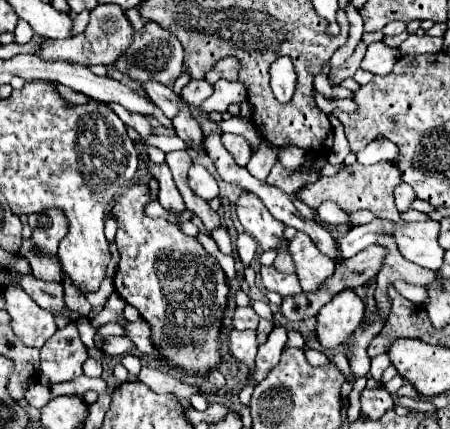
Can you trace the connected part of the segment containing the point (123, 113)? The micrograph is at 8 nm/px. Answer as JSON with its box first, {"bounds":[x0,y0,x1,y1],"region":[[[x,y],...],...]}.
{"bounds":[108,103,152,137],"region":[[[110,103],[108,107],[112,107],[114,111],[116,111],[116,115],[126,123],[126,127],[132,127],[132,129],[136,129],[142,137],[148,137],[148,135],[152,135],[152,127],[148,125],[148,121],[146,121],[146,117],[144,115],[138,115],[138,113],[132,113],[132,111],[126,111],[122,105],[118,105],[118,103]]]}

